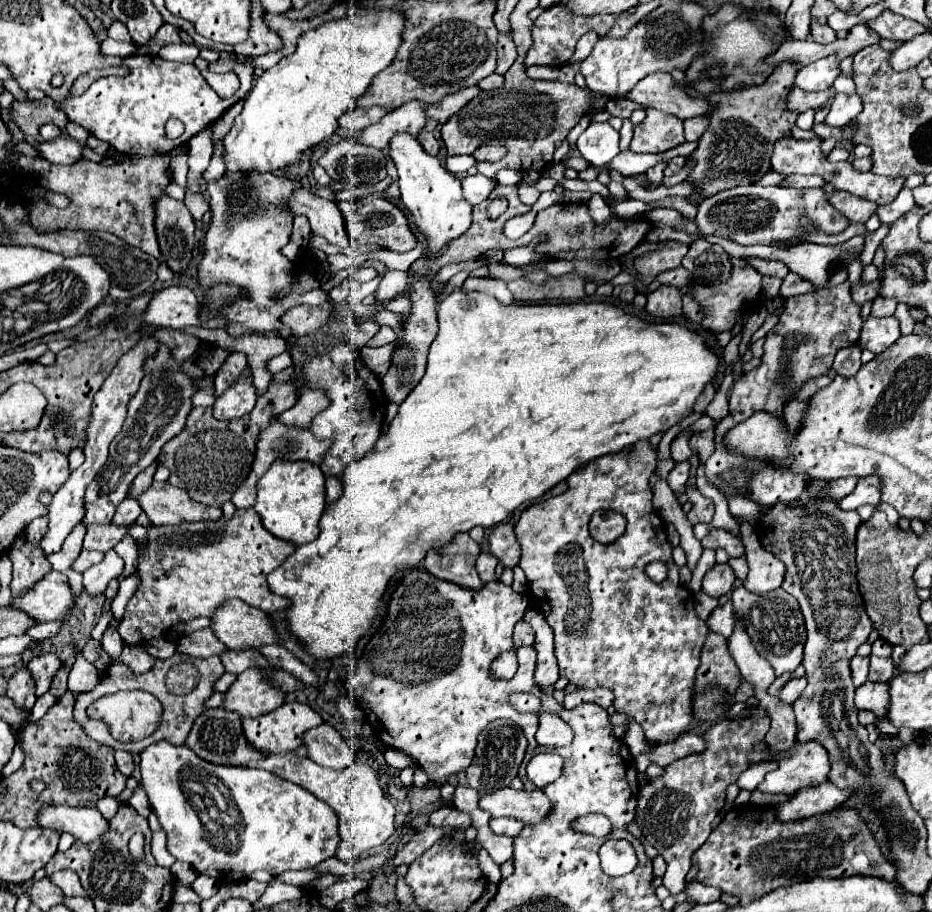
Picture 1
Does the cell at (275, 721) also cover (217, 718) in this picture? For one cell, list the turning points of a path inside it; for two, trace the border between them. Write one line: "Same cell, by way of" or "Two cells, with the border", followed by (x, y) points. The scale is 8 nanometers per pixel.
Two cells, with the border (242, 718), (242, 730), (244, 730), (246, 742), (249, 742), (250, 746), (254, 747), (254, 750), (269, 752), (270, 754)

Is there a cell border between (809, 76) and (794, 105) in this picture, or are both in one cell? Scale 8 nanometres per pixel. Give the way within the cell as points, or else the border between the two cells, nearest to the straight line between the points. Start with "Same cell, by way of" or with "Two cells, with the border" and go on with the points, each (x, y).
Two cells, with the border (794, 86), (797, 86), (799, 87), (799, 89), (802, 89), (806, 92), (825, 91), (825, 89), (829, 89), (829, 87), (833, 86)

